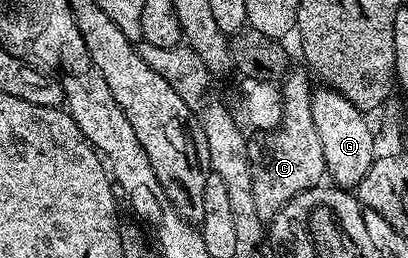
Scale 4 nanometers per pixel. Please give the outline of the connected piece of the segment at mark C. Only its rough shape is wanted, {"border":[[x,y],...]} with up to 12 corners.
{"border":[[311,77],[281,81],[278,126],[248,143],[256,210],[273,218],[326,176]]}

